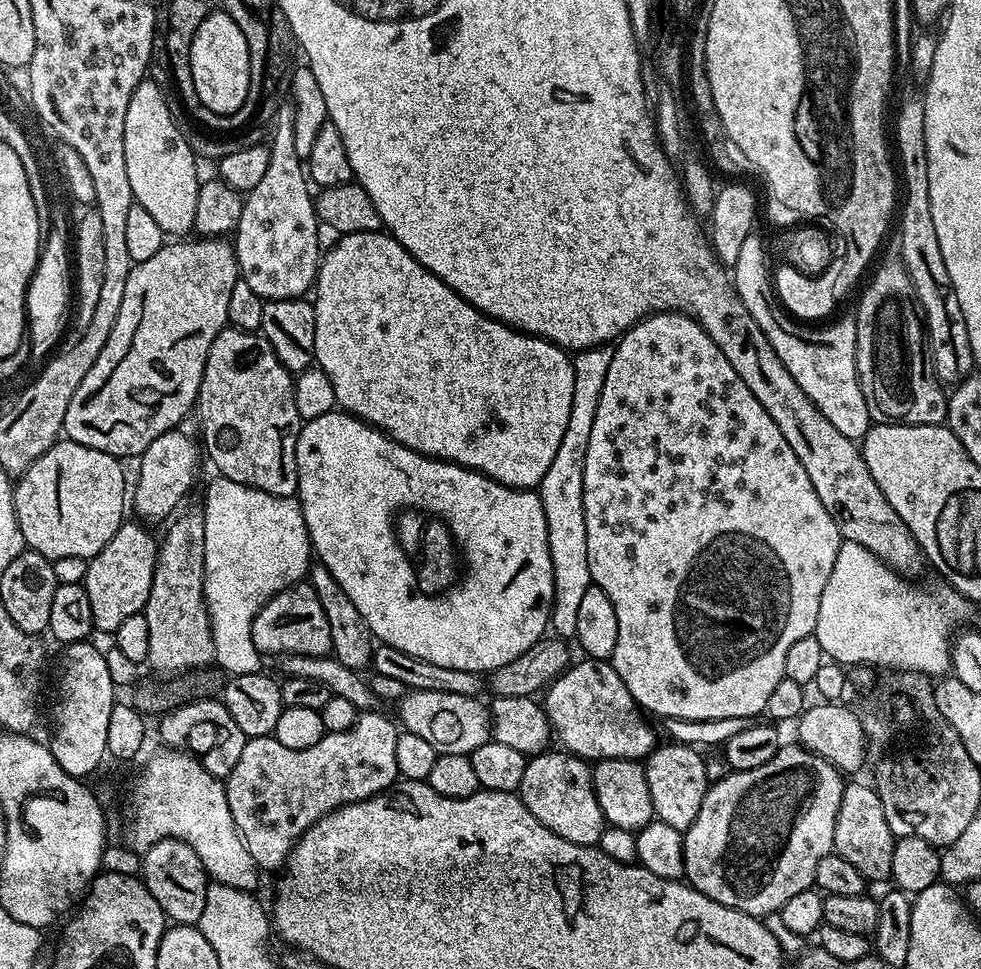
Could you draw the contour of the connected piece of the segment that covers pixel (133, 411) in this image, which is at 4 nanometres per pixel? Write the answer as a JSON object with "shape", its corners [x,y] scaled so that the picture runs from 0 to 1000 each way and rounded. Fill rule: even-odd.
{"shape":[[[188,246],[182,250],[168,251],[161,262],[149,266],[149,270],[136,271],[133,287],[128,287],[128,299],[124,303],[124,317],[120,320],[120,328],[116,331],[116,341],[112,341],[112,349],[108,349],[108,357],[104,357],[104,365],[96,369],[96,378],[88,390],[84,390],[84,398],[75,402],[75,411],[71,411],[71,419],[67,419],[64,449],[70,454],[80,456],[84,460],[92,460],[96,464],[104,464],[108,469],[119,473],[135,471],[141,473],[165,448],[176,445],[188,433],[192,424],[197,424],[204,407],[204,395],[210,378],[210,369],[214,357],[218,357],[218,349],[232,334],[232,321],[234,320],[234,299],[239,299],[242,289],[245,288],[245,279],[241,276],[241,257],[228,246]]]}

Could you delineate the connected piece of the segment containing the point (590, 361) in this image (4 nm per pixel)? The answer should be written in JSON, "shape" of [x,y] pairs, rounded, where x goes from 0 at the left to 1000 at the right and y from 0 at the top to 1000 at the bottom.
{"shape":[[[612,356],[584,366],[585,404],[582,412],[581,436],[577,436],[577,448],[565,469],[565,477],[548,502],[552,526],[557,526],[559,562],[565,584],[565,617],[561,648],[568,657],[586,657],[589,650],[589,625],[603,604],[601,580],[597,580],[597,530],[593,510],[593,493],[597,485],[597,464],[601,460],[601,444],[606,444],[606,427],[609,426],[618,385],[625,369],[623,356]]]}

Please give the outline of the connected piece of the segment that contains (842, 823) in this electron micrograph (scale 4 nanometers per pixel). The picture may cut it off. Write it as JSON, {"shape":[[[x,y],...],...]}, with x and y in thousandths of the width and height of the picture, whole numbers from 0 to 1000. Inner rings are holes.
{"shape":[[[861,808],[854,844],[850,848],[848,879],[867,890],[882,909],[904,909],[909,903],[913,869],[914,864],[909,862],[907,848],[903,848],[903,836],[899,836],[899,824],[893,818],[892,812],[888,808]]]}

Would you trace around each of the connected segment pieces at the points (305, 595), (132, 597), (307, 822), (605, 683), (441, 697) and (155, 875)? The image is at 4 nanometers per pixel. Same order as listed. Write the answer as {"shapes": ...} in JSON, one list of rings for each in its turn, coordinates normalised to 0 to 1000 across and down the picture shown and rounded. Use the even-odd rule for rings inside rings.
{"shapes":[[[[307,601],[298,603],[292,609],[279,613],[257,643],[259,667],[266,675],[273,673],[278,679],[286,677],[333,677],[338,671],[336,658],[336,642],[332,642],[332,630],[328,630],[328,621],[324,621],[324,613],[317,603]]],[[[138,540],[123,541],[116,555],[112,555],[106,567],[90,579],[85,605],[92,617],[94,646],[99,653],[117,654],[120,646],[124,646],[124,641],[133,638],[133,634],[146,632],[153,617],[153,601],[157,596],[161,557],[147,546],[150,544],[146,540]]],[[[371,733],[364,738],[361,749],[357,749],[357,753],[331,755],[328,763],[321,770],[316,770],[312,774],[295,774],[293,770],[287,770],[287,766],[281,764],[280,759],[259,760],[253,763],[251,770],[247,770],[247,778],[243,782],[243,787],[239,791],[239,795],[234,795],[234,799],[230,803],[228,814],[230,815],[230,824],[234,828],[234,840],[239,840],[239,852],[243,852],[247,869],[251,873],[251,877],[255,877],[255,885],[259,885],[262,897],[288,897],[294,891],[294,881],[298,874],[301,873],[302,868],[306,866],[306,862],[313,854],[320,852],[320,848],[324,848],[329,842],[345,836],[349,832],[369,828],[373,824],[384,821],[387,817],[393,817],[401,809],[405,808],[408,796],[406,795],[406,786],[402,783],[402,766],[406,759],[406,751],[403,746],[401,747],[387,736],[387,733]]],[[[588,680],[568,702],[559,707],[552,718],[552,730],[559,738],[564,761],[568,765],[571,763],[570,771],[596,786],[622,782],[655,785],[671,771],[668,753],[655,743],[657,740],[653,732],[642,712],[638,712],[638,704],[630,700],[630,691],[626,691],[623,681]]],[[[415,713],[407,722],[407,746],[418,756],[429,759],[445,779],[467,778],[478,781],[483,774],[501,763],[501,734],[482,718],[454,716],[451,713]]],[[[177,864],[157,869],[150,879],[146,880],[147,913],[161,931],[168,946],[179,956],[200,956],[206,947],[206,939],[210,935],[210,918],[214,911],[212,899],[206,894],[202,881],[190,873],[190,869]]]]}

